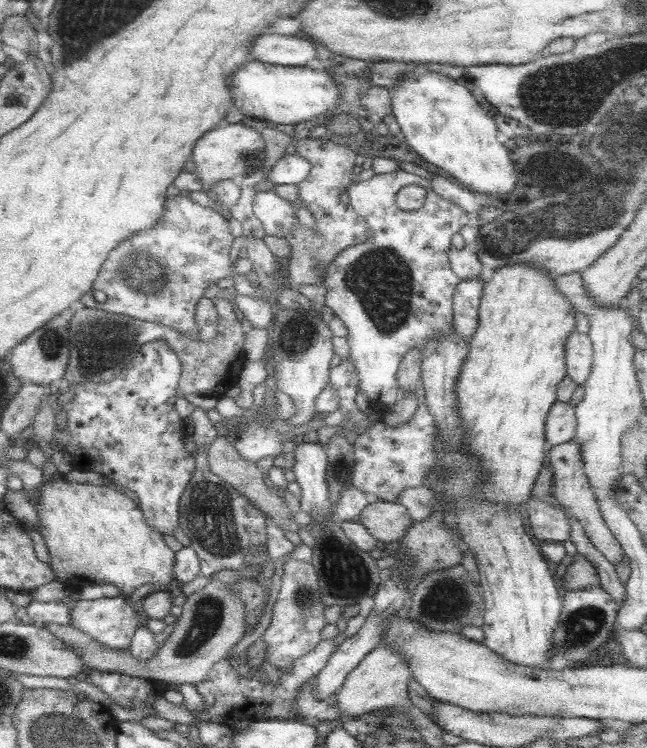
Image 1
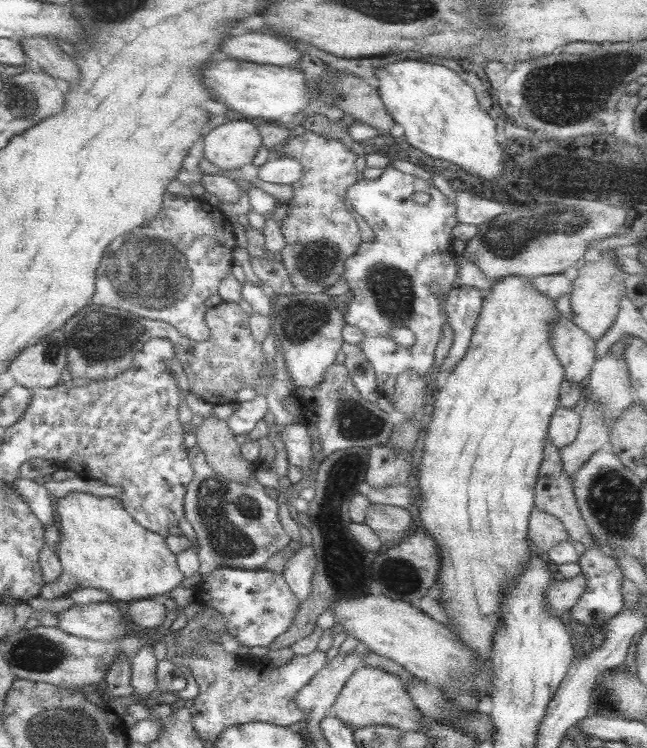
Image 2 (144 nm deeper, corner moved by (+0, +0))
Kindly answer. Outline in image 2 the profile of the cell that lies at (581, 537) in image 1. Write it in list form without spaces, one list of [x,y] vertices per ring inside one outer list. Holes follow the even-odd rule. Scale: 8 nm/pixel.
[[[549,442],[545,446],[545,460],[541,464],[541,470],[539,470],[539,480],[537,480],[537,488],[535,488],[535,500],[537,500],[537,510],[541,512],[547,512],[547,514],[553,514],[557,516],[565,528],[569,530],[569,536],[573,542],[581,542],[585,546],[585,550],[591,550],[591,548],[599,548],[601,542],[597,542],[593,538],[593,532],[589,530],[585,518],[583,518],[583,512],[581,512],[581,506],[579,506],[579,500],[577,500],[577,492],[575,492],[575,484],[573,480],[569,478],[567,470],[565,470],[565,464],[563,464],[563,454],[561,454],[561,448],[555,446],[553,442]]]

